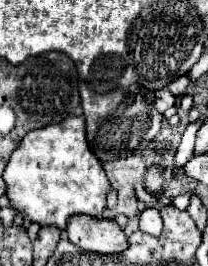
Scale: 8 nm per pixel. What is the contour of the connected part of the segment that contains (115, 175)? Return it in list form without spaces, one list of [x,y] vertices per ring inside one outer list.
[[[131,154],[125,158],[117,158],[113,162],[107,162],[105,172],[111,180],[111,186],[117,190],[119,194],[119,202],[115,208],[107,208],[101,216],[103,218],[115,218],[117,214],[125,214],[127,218],[135,218],[139,214],[137,208],[137,194],[135,194],[135,182],[145,182],[145,174],[147,174],[147,162],[143,158],[143,154]]]

